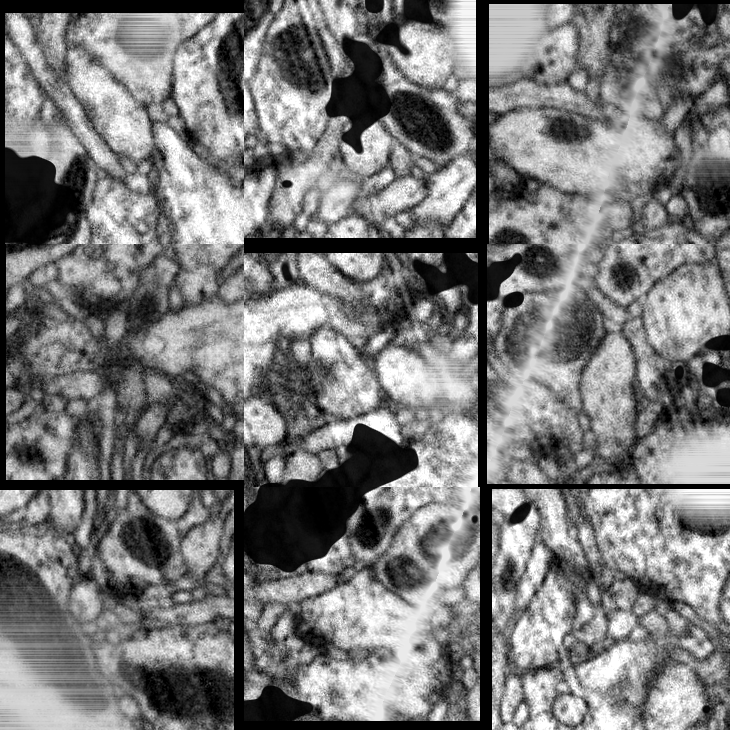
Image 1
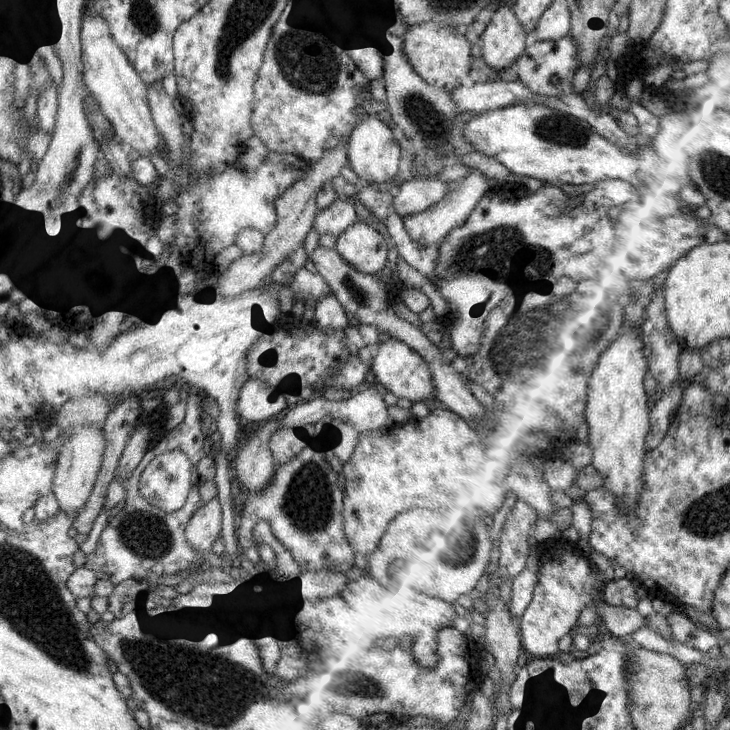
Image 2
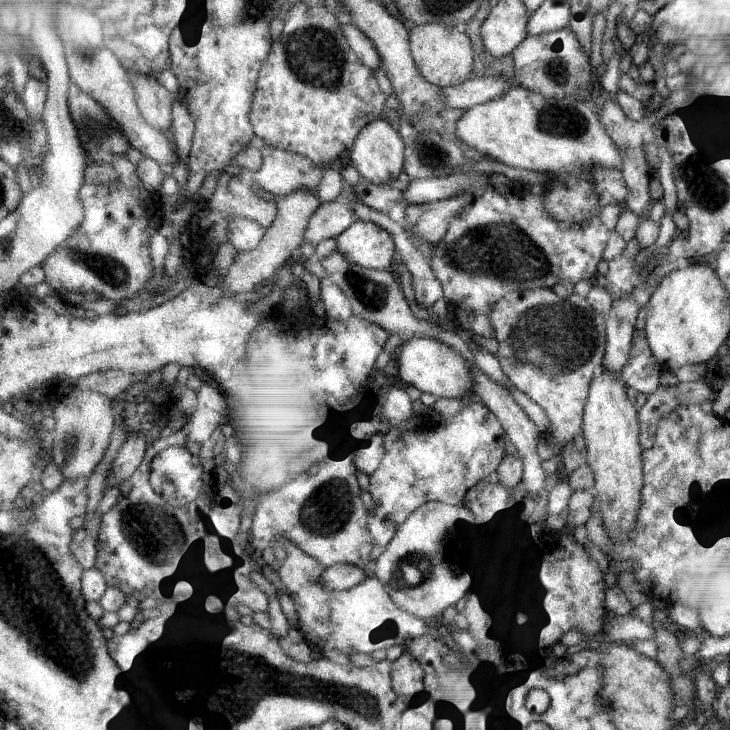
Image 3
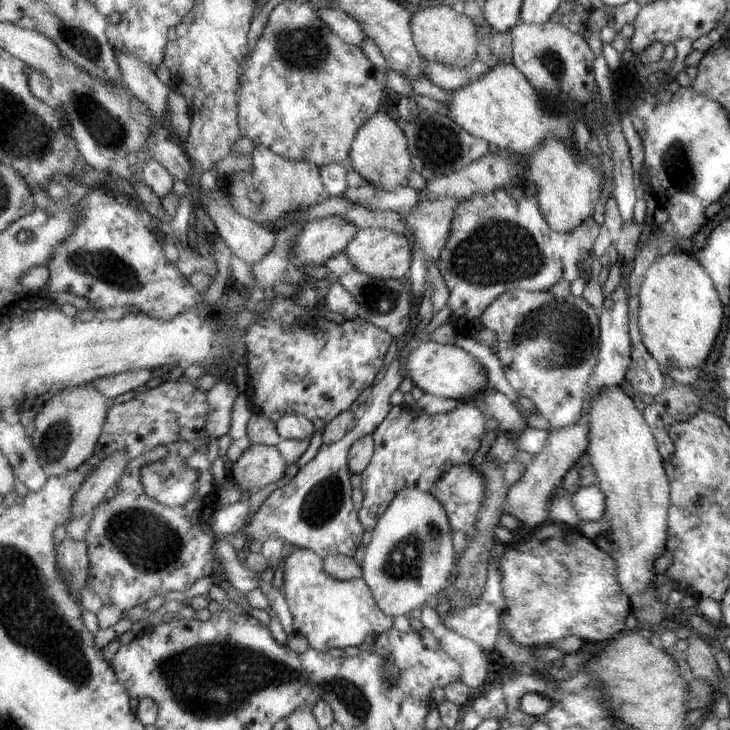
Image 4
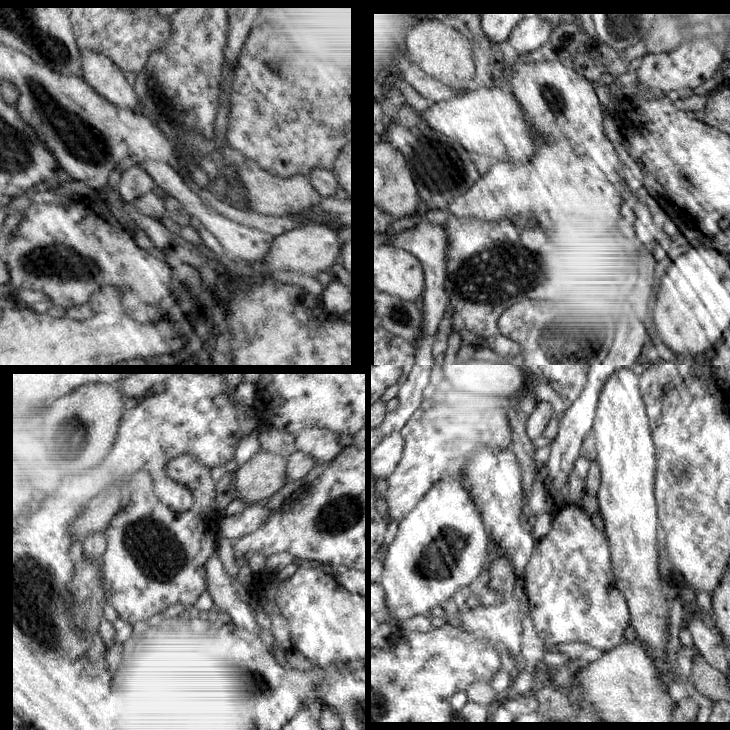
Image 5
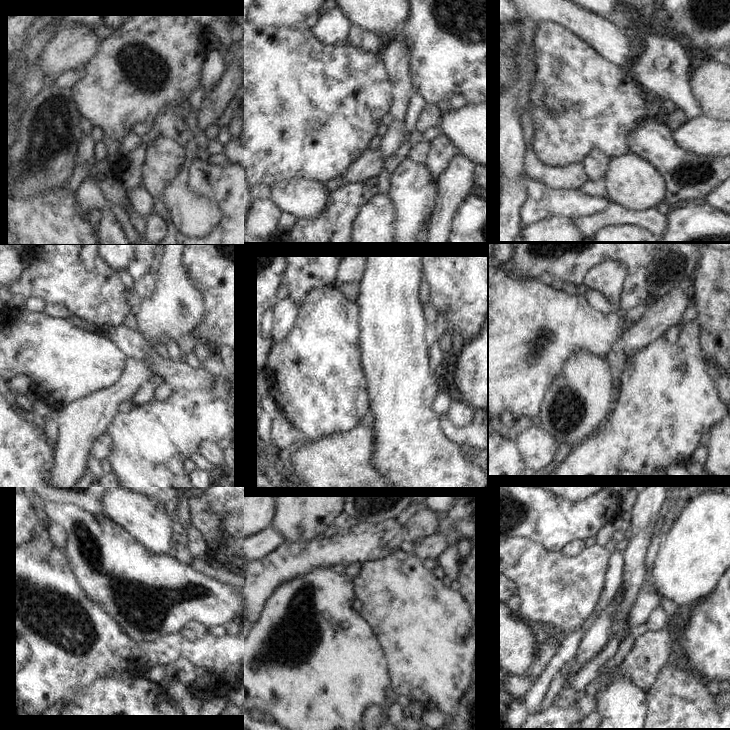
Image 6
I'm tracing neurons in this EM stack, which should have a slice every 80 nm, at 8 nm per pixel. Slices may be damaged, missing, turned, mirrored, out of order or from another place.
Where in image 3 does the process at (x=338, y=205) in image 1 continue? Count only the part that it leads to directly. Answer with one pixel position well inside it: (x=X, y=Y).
(x=331, y=220)

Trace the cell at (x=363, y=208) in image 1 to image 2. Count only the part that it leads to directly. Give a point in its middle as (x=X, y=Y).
(x=415, y=196)

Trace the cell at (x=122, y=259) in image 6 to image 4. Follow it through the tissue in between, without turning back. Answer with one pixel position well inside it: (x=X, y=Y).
(x=362, y=453)

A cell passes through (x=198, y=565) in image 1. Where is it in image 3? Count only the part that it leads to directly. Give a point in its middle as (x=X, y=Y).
(x=224, y=522)

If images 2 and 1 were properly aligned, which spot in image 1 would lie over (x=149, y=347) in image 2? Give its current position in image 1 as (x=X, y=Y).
(x=161, y=338)

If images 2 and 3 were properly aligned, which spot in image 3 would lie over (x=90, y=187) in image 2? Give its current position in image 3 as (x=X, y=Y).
(x=92, y=183)

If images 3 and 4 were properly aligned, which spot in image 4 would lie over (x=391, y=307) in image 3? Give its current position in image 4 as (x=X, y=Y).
(x=400, y=313)

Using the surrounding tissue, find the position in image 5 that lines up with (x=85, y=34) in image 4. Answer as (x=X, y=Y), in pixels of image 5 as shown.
(x=57, y=49)

